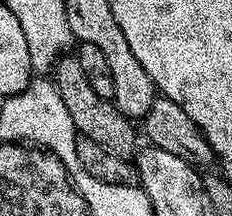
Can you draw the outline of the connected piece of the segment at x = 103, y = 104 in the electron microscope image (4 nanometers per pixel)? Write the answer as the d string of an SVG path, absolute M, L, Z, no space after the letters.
M60 57L54 67L54 74L54 89L59 91L61 100L65 100L65 108L69 108L69 116L73 116L76 131L82 137L93 140L93 144L101 144L101 148L113 152L113 156L130 159L137 150L137 145L135 146L136 123L128 118L127 115L122 114L116 108L112 99L102 98L97 96L97 92L93 92L93 87L90 86L89 80L85 80L85 72L81 72L78 57Z

